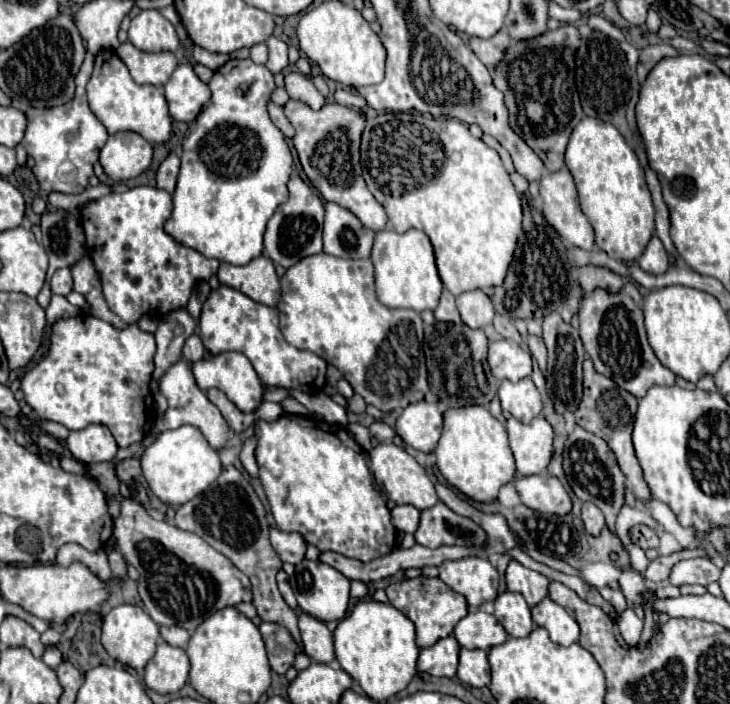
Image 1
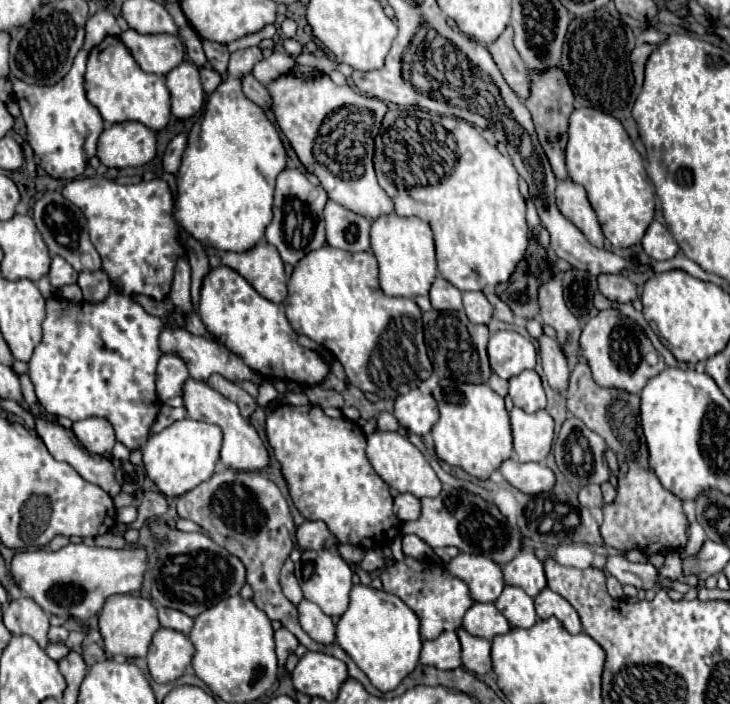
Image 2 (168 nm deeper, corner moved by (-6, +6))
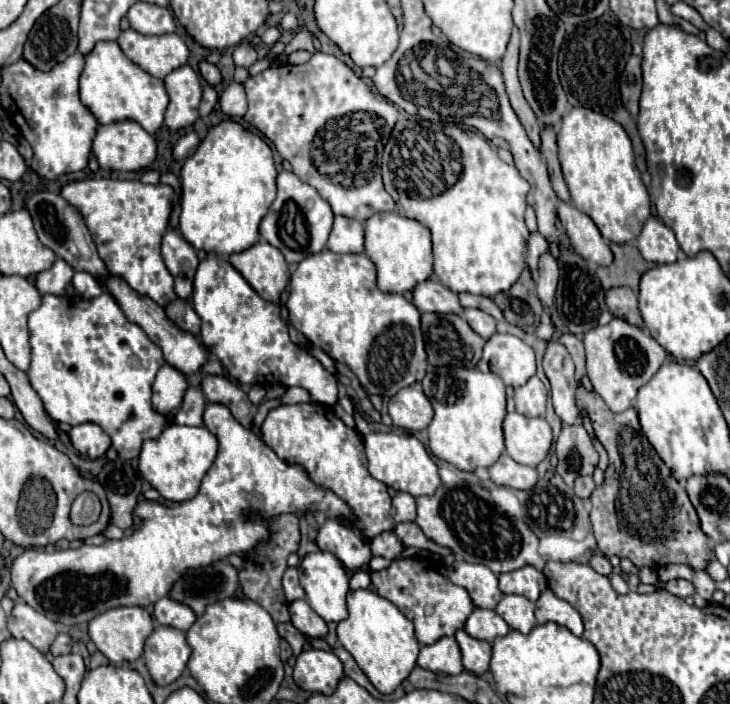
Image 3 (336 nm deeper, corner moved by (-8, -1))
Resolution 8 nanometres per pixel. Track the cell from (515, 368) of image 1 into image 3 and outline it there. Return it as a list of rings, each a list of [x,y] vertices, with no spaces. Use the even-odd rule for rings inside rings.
[[[495,333],[483,347],[483,359],[511,387],[527,383],[536,374],[535,351],[515,335]]]

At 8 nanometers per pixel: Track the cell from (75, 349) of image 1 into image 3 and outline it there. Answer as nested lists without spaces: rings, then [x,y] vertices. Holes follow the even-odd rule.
[[[105,291],[95,299],[43,295],[41,307],[29,315],[29,335],[33,357],[27,375],[33,389],[39,393],[47,415],[55,423],[97,423],[111,437],[113,449],[117,449],[121,459],[139,457],[141,445],[149,439],[157,439],[165,431],[167,419],[155,411],[151,403],[155,375],[165,363],[161,347],[155,345],[137,323],[127,319],[111,293]]]

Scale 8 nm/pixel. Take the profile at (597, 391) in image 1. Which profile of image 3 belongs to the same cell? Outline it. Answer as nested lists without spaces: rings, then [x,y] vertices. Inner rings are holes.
[[[577,383],[577,407],[587,411],[589,419],[593,423],[593,429],[597,433],[597,439],[607,449],[609,463],[611,463],[609,469],[605,471],[603,487],[597,487],[591,495],[591,525],[593,525],[593,533],[595,533],[599,549],[607,557],[611,557],[611,555],[617,555],[621,559],[627,557],[637,567],[643,567],[643,565],[661,567],[661,565],[669,565],[669,563],[685,563],[695,571],[705,569],[705,565],[713,557],[711,547],[707,545],[709,539],[707,539],[707,535],[703,535],[703,531],[699,527],[699,519],[687,497],[685,487],[673,479],[671,471],[665,467],[661,457],[655,453],[655,449],[647,441],[647,437],[643,435],[639,419],[637,419],[637,411],[631,407],[623,413],[613,413],[603,403],[603,399],[595,391],[587,391],[583,387],[583,383]]]

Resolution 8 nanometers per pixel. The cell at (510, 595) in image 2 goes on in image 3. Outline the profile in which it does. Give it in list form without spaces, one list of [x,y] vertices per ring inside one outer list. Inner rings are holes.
[[[505,595],[495,611],[507,621],[507,625],[515,631],[529,633],[537,621],[535,621],[535,605],[529,599],[523,599],[523,595]]]

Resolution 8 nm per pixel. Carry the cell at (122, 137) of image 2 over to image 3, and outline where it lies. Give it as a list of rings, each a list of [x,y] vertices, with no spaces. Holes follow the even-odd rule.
[[[109,123],[97,129],[93,155],[109,171],[139,171],[155,161],[157,145],[139,123]]]

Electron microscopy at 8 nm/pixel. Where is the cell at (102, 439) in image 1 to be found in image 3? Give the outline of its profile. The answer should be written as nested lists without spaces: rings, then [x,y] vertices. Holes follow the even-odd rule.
[[[81,423],[69,431],[71,445],[89,459],[103,457],[111,447],[111,437],[95,423]]]

